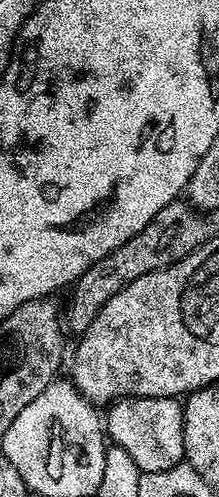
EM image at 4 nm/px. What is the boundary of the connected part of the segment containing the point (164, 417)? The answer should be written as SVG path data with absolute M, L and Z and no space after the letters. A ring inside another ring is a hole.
M128 397L109 405L104 427L111 443L130 453L140 469L167 470L184 459L184 409L175 398Z

